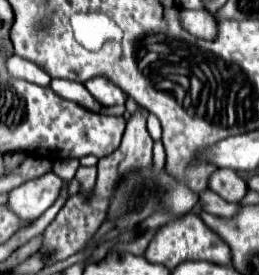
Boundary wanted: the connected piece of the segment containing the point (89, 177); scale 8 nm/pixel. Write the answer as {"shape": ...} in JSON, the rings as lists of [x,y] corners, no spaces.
{"shape":[[[81,166],[77,170],[77,180],[81,182],[81,192],[89,194],[91,188],[93,188],[93,184],[95,184],[95,178],[97,178],[97,168],[95,166],[89,166],[89,168]]]}

